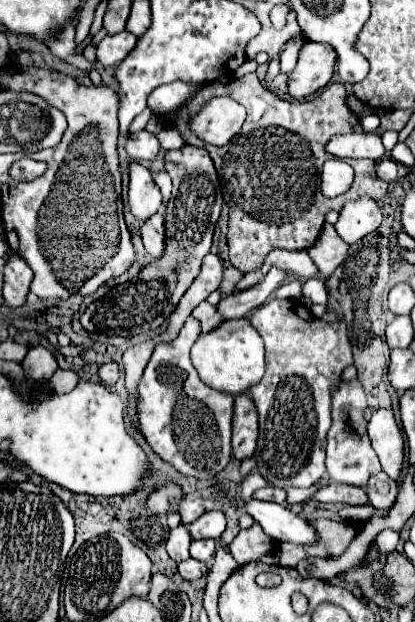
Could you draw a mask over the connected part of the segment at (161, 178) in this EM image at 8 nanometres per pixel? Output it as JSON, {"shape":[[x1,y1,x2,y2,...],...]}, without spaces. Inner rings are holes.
{"shape":[[153,171,153,181,157,183,157,187,163,193,163,203,167,203,169,195,171,195,171,179,169,179,169,175,165,171]]}

